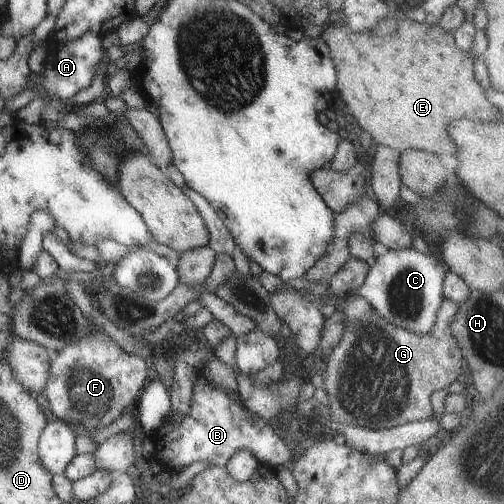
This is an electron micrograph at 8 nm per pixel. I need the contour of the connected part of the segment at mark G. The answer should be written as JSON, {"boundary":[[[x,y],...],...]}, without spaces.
{"boundary":[[[299,276],[286,286],[301,292],[306,299],[318,305],[330,301],[341,312],[344,330],[319,364],[323,372],[322,388],[327,398],[326,415],[329,418],[349,426],[385,430],[435,416],[429,402],[431,392],[446,388],[464,372],[465,367],[457,340],[451,334],[451,322],[457,312],[454,302],[442,297],[431,332],[417,336],[383,320],[363,298],[355,296],[355,292],[335,296],[329,292],[329,280],[317,280],[311,284]]]}

